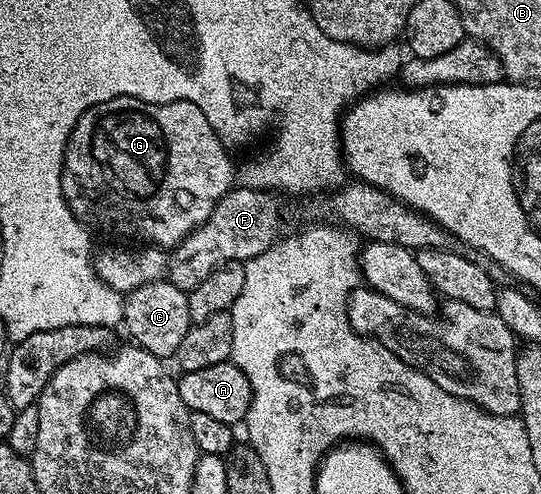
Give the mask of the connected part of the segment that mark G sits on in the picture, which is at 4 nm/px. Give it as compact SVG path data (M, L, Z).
M115 98L106 100L102 104L92 106L74 124L72 135L68 138L68 147L64 153L64 167L62 168L62 192L70 212L85 227L97 226L100 230L109 230L112 234L121 234L124 238L141 238L141 243L151 244L157 248L175 248L186 236L190 236L214 212L214 208L233 189L238 178L237 167L232 167L229 147L217 136L214 128L202 116L198 104L189 102L143 102L137 98Z

